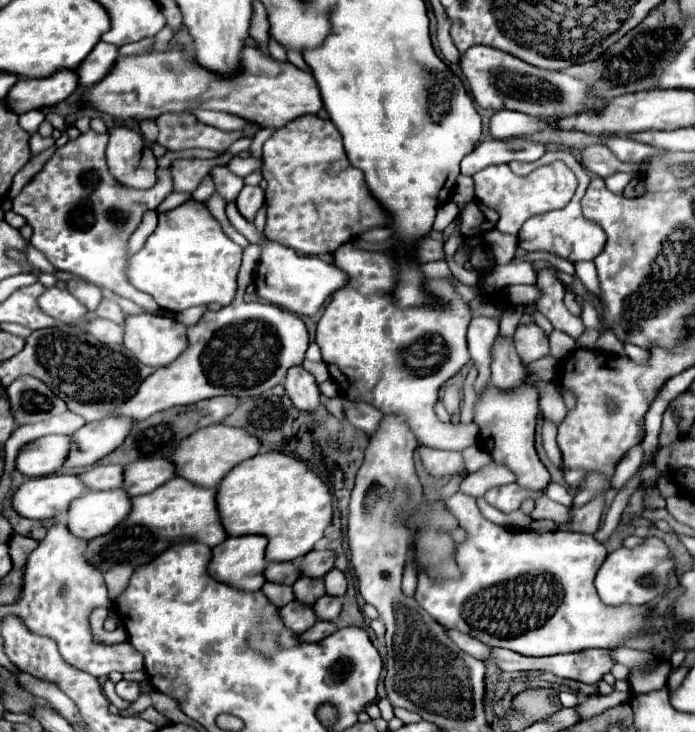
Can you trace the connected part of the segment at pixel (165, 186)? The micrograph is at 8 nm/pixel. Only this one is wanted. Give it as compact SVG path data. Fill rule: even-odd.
M88 131L64 147L58 147L54 157L12 203L14 211L32 227L32 245L56 271L84 277L94 285L134 301L144 313L156 313L160 309L156 301L128 283L124 253L128 237L140 225L142 215L156 209L170 191L172 179L168 169L158 169L158 183L152 189L134 191L122 187L106 167L106 135Z

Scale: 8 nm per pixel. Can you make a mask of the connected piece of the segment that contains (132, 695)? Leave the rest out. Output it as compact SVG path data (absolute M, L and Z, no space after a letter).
M122 679L122 681L116 683L116 693L118 693L118 697L122 697L126 701L136 701L140 697L140 693L142 693L142 687L140 687L138 681Z

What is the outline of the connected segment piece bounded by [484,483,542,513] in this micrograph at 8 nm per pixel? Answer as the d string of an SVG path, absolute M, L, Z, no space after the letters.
M510 483L510 485L502 485L502 487L492 487L486 491L484 499L494 505L496 509L500 509L502 513L512 513L518 511L520 505L527 498L537 500L542 496L540 492L532 492L520 487L518 483Z

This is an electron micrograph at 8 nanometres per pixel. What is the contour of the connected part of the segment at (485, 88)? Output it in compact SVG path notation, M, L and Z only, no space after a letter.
M474 45L460 57L462 73L470 83L472 97L484 109L502 107L510 111L520 111L532 117L554 117L554 115L570 115L576 111L598 109L600 99L594 99L588 93L586 83L568 77L558 71L538 69L510 53L496 51L494 47Z

